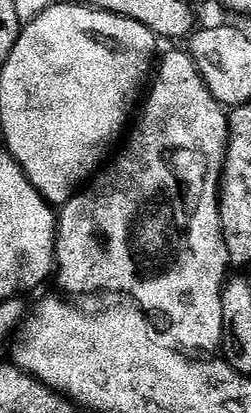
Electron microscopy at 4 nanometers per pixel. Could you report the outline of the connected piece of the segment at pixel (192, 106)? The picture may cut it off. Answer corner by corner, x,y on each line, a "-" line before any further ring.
189,51
170,52
161,60
162,57
157,61
145,97
146,105
144,100
121,145
122,153
120,148
85,187
75,192
67,204
61,205
57,213
58,246
52,276
55,281
58,279
61,291
70,298
94,296
97,292
131,296
134,299
131,301
143,312
159,321
166,320
170,327
169,339
181,351
214,354
222,346
222,286
228,269
218,209
222,161
226,158
228,139
228,112
212,98

